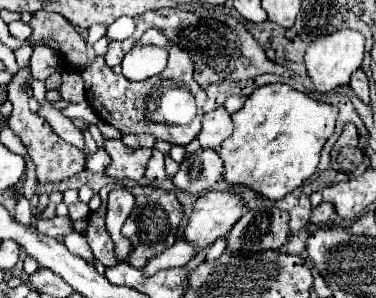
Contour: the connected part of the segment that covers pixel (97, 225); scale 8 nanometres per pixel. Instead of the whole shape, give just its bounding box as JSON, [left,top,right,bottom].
[87,184,119,266]

